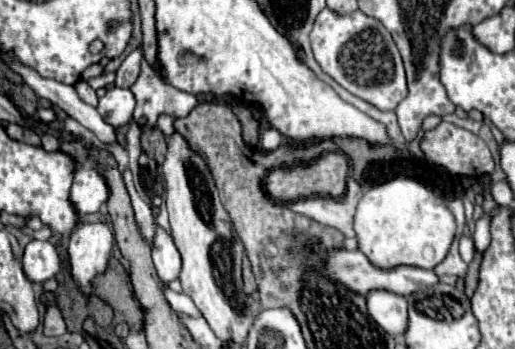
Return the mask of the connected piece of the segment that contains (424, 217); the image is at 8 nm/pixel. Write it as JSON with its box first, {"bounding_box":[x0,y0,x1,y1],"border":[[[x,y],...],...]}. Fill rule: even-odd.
{"bounding_box":[354,176,456,269],"border":[[[398,176],[364,193],[354,215],[354,231],[358,237],[358,249],[370,259],[370,263],[374,263],[374,267],[390,269],[412,265],[434,269],[450,249],[456,223],[442,197],[416,179]]]}

